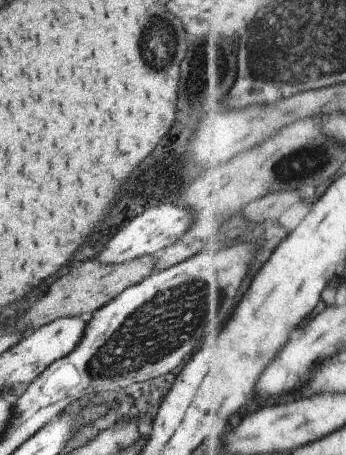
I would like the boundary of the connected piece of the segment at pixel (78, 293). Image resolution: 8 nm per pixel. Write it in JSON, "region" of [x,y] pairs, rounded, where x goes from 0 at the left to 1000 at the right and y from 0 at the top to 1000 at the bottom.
{"region":[[[416,560],[373,576],[329,580],[329,585],[295,585],[289,576],[243,576],[237,585],[214,585],[185,607],[173,607],[150,620],[139,642],[127,651],[116,651],[116,659],[98,664],[92,681],[81,677],[81,686],[64,699],[58,721],[87,732],[185,697],[257,697],[269,684],[312,668],[364,633],[382,631],[434,607],[448,598],[445,589],[442,560]]]}

